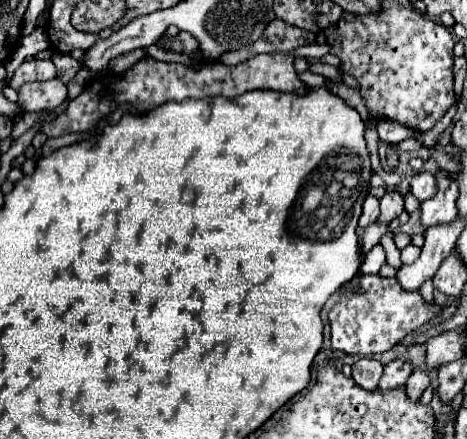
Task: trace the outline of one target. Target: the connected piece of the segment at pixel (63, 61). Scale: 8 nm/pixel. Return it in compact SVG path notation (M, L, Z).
M54 52L52 58L50 58L54 64L56 64L56 76L66 84L74 78L74 74L80 70L78 66L78 60L74 60L70 54L64 54L64 52Z

